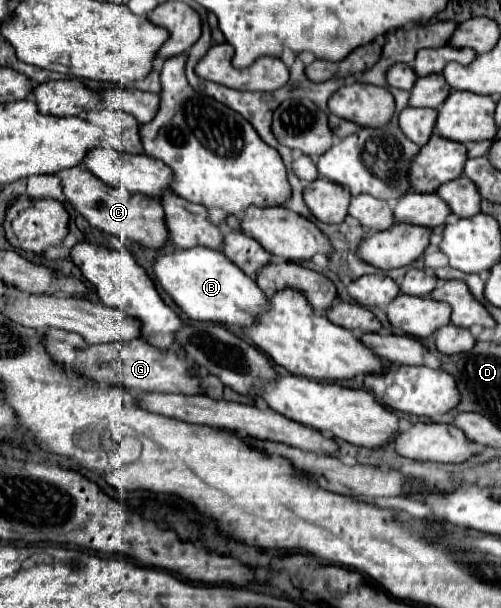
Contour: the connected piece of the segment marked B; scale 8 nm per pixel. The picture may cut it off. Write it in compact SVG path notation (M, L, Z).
M194 246L188 250L158 254L152 268L160 286L192 320L248 326L250 320L254 320L254 316L264 310L264 306L268 306L268 296L220 250Z

